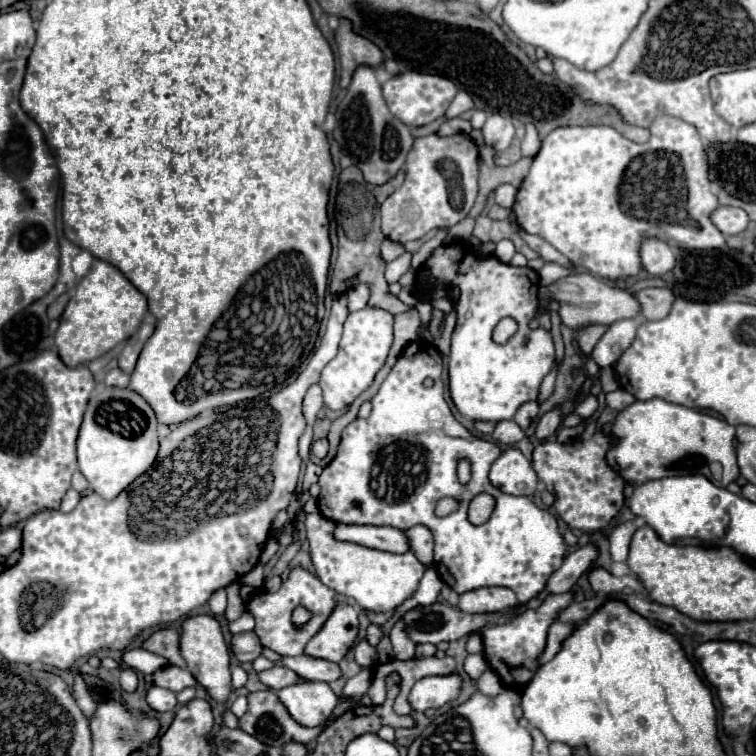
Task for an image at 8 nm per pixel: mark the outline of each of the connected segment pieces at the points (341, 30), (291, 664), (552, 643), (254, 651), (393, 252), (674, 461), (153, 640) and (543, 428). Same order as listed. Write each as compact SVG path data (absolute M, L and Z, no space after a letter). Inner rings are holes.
M338 18L338 28L336 28L336 42L338 42L338 52L340 52L340 86L348 88L352 72L360 66L378 66L382 64L382 52L380 48L370 42L368 38L356 34L352 30L352 22L348 18Z
M264 648L262 656L274 660L276 664L288 666L290 670L294 670L298 676L308 678L308 680L316 680L316 682L334 682L342 676L342 668L334 662L328 660L320 660L320 658L308 658L306 654L296 656L296 658L286 658L286 656L278 656L276 652Z
M554 622L554 624L550 626L548 638L546 638L546 648L544 648L544 652L540 654L540 658L538 658L538 666L546 664L550 658L554 658L554 654L560 650L562 640L564 640L572 630L574 630L572 624L562 624L562 622Z
M246 632L246 634L238 634L232 640L232 652L236 654L236 658L240 662L252 662L254 658L260 656L262 652L262 644L258 640L258 636L254 632Z
M384 240L384 242L382 242L382 258L384 258L386 262L392 262L392 260L398 258L402 252L404 252L404 246L402 246L402 244L392 242L392 240Z
M660 398L634 402L626 410L622 410L612 424L612 434L618 436L620 442L612 450L608 450L606 458L614 470L618 470L626 480L634 484L676 474L708 476L708 464L720 462L723 473L719 485L726 487L740 476L732 442L734 432L736 428L724 419L696 412L686 406L668 404Z
M162 628L162 630L156 630L150 634L148 640L144 640L142 648L148 650L148 652L154 652L162 658L166 658L172 666L178 666L178 668L186 668L186 662L184 658L180 656L180 648L178 648L178 640L180 640L180 634L172 628Z
M554 406L550 412L546 412L538 426L536 426L536 438L538 440L548 440L556 434L556 430L560 428L560 422L562 422L562 412L560 412L560 406Z

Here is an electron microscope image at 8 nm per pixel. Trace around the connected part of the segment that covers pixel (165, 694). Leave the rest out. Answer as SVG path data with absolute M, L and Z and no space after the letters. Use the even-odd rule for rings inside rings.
M150 686L148 694L146 694L146 702L152 710L156 712L168 712L176 708L176 694L170 690L164 690L160 686Z

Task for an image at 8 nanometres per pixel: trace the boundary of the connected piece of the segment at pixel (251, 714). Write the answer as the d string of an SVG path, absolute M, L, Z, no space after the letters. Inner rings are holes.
M264 690L248 694L248 712L240 718L240 730L268 746L282 748L288 742L308 744L322 732L322 726L300 726L278 696L272 690Z

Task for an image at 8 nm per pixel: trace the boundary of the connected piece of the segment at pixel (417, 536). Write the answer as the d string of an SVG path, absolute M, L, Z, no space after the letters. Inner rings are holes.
M414 526L406 530L406 536L410 540L410 548L424 564L432 564L432 550L434 550L434 536L426 526Z

